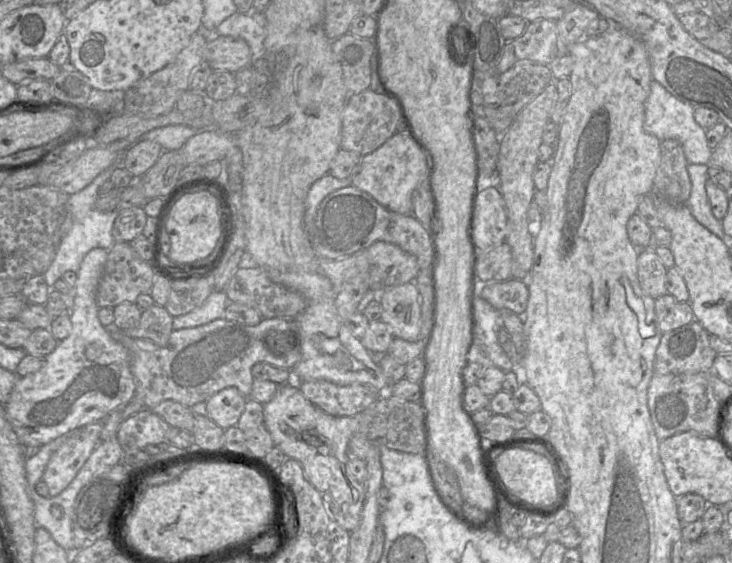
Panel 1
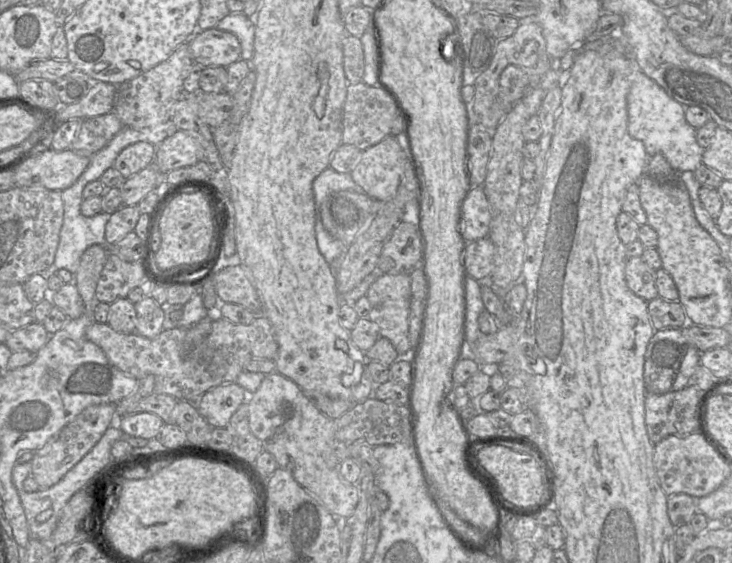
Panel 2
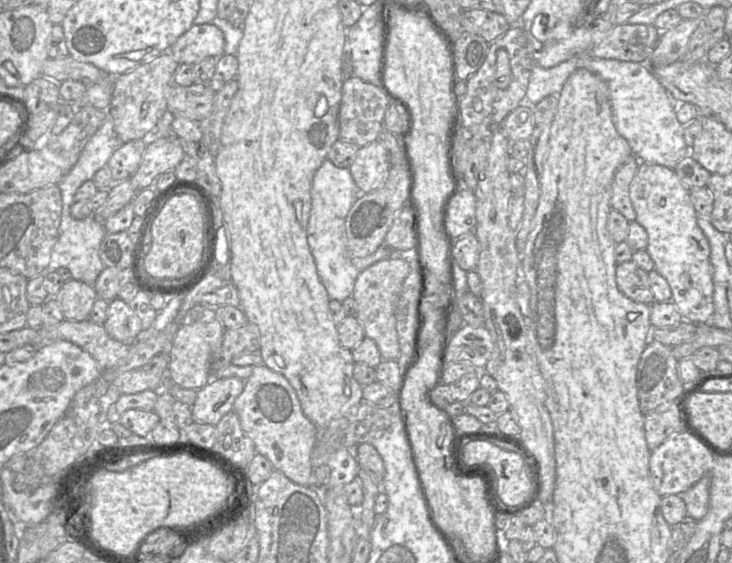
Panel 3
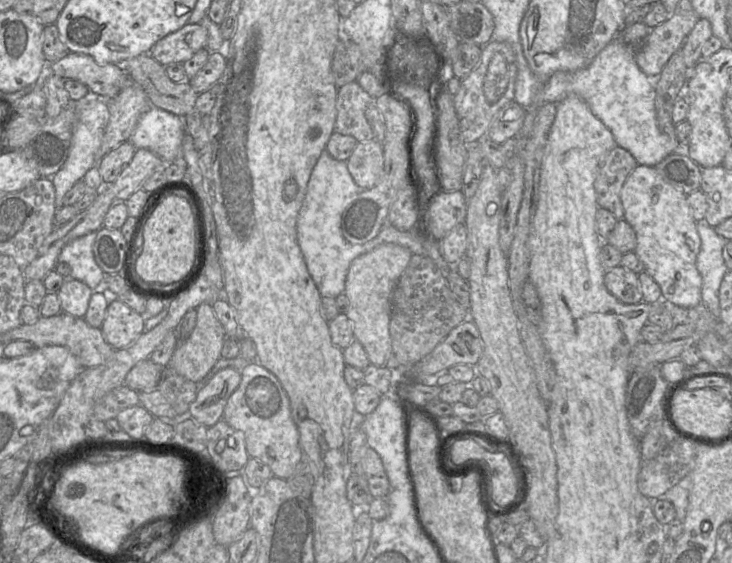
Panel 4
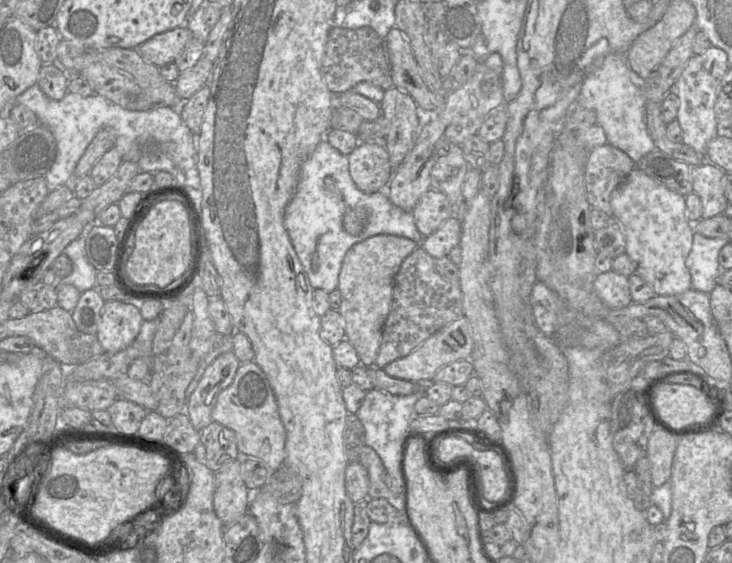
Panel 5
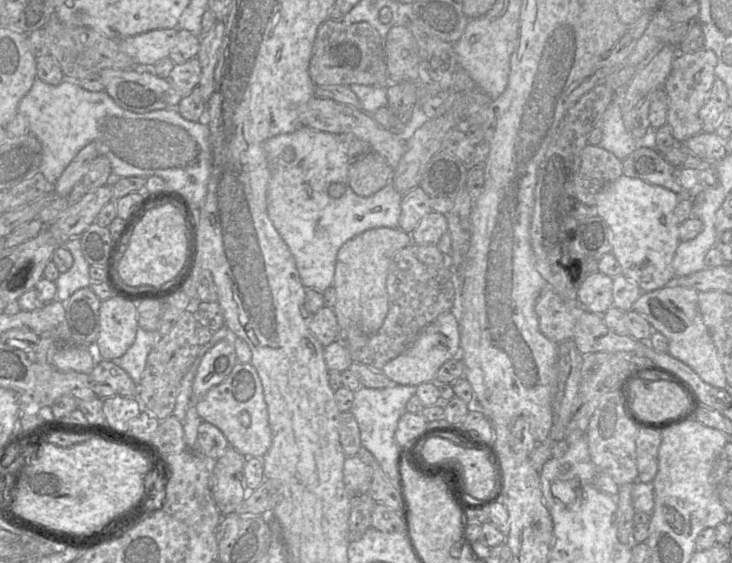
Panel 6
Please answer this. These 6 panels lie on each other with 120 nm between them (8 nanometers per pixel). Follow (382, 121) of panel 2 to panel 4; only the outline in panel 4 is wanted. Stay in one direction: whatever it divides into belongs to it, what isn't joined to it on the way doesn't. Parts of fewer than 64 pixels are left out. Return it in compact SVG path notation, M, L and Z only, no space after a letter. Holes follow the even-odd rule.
M357 81L350 82L338 89L336 131L353 136L358 142L375 138L373 129L366 118L369 105L375 103Z

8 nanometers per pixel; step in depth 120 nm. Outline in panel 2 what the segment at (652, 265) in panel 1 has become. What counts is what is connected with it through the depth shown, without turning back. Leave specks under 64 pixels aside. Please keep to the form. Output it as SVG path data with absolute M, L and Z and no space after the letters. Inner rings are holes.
M642 257L629 258L625 266L625 280L629 289L645 301L658 297L656 270Z

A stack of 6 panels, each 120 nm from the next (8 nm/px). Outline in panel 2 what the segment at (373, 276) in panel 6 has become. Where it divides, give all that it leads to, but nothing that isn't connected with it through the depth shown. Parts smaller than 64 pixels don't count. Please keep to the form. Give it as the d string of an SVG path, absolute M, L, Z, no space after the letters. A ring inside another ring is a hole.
M409 273L380 275L370 285L365 296L371 305L369 320L378 325L380 336L388 339L399 355L408 353L410 351L408 317L411 296Z

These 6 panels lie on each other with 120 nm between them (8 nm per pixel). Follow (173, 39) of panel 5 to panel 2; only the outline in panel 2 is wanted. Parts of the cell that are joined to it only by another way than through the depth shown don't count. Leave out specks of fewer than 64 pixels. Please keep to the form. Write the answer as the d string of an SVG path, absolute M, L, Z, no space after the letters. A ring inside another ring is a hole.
M196 24L195 34L188 43L194 62L204 67L228 67L242 59L240 41L228 31L217 28L200 31Z

